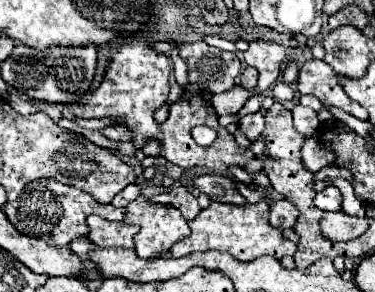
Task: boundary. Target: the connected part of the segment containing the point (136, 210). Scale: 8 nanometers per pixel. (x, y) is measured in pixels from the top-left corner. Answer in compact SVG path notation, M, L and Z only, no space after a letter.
M144 195L128 203L124 223L140 227L140 233L134 237L140 259L158 257L170 251L176 241L190 235L190 227L176 207L148 203Z

